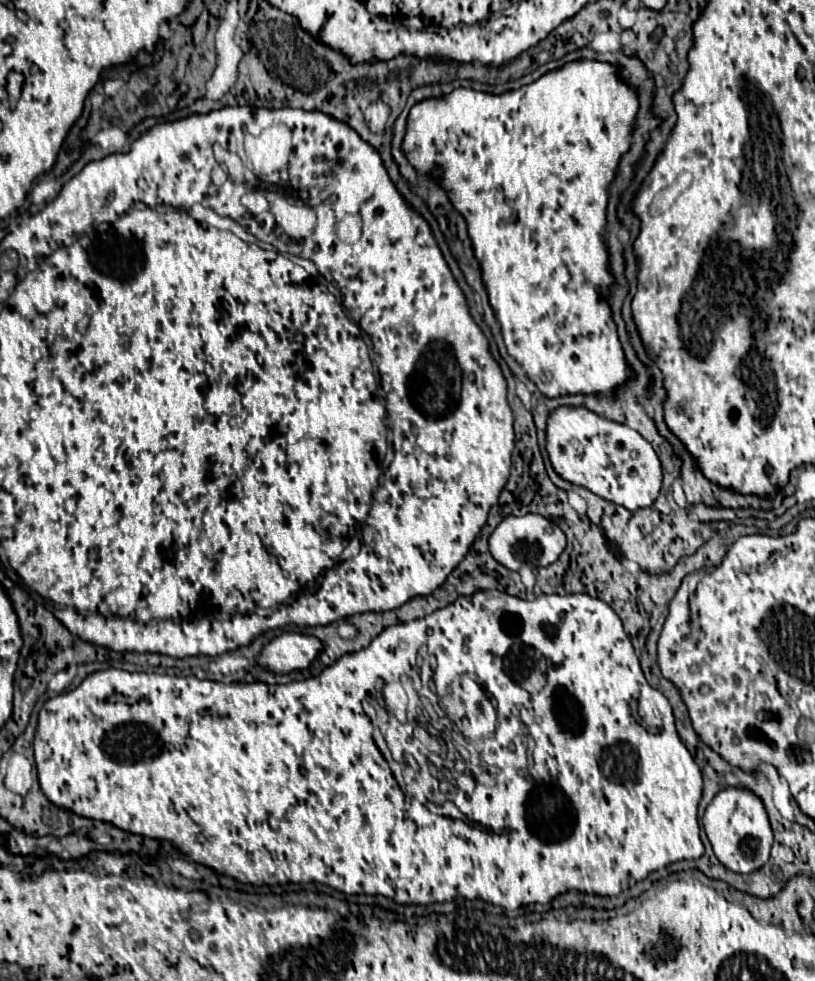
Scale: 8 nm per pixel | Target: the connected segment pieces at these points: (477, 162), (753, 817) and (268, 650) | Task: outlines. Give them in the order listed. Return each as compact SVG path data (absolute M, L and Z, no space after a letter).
M577 60L541 76L537 82L529 86L523 86L519 90L501 96L459 88L443 98L423 100L417 106L413 106L407 120L407 138L403 140L403 146L407 146L407 158L411 158L415 166L419 166L421 174L431 174L431 170L435 168L443 172L441 184L447 186L447 190L451 190L451 202L455 202L455 208L467 218L469 234L475 246L475 256L481 262L483 282L485 288L489 290L489 302L497 312L507 352L521 364L525 374L549 398L561 394L593 394L593 392L607 394L607 390L613 390L615 386L627 382L627 378L633 378L633 372L627 370L623 348L617 338L617 326L611 320L611 310L607 304L609 282L613 278L607 272L607 262L603 262L607 260L607 256L603 256L607 254L607 246L601 242L601 236L606 226L609 186L615 178L619 158L629 150L635 114L637 114L637 96L633 88L629 88L625 82L619 80L613 64L595 62L595 60Z
M747 788L721 790L707 806L701 822L713 846L713 854L727 870L737 874L749 874L759 870L769 860L769 850L773 844L773 830L769 824L769 816L761 800Z
M283 632L263 646L257 664L273 674L287 674L291 670L307 668L321 648L323 644L315 636Z

